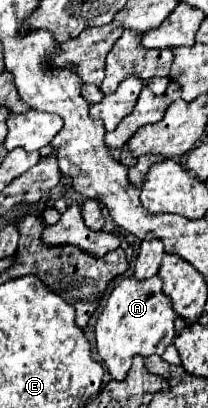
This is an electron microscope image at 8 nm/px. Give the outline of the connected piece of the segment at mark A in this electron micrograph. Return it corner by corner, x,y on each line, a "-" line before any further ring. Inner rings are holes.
135,277
119,279
105,311
99,315
95,325
97,353
107,365
111,377
115,381
123,381
131,369
135,355
163,355
163,351
173,343
175,337
175,317
177,315
173,311
171,299
167,299
161,291
161,277
151,277
145,281
137,281

